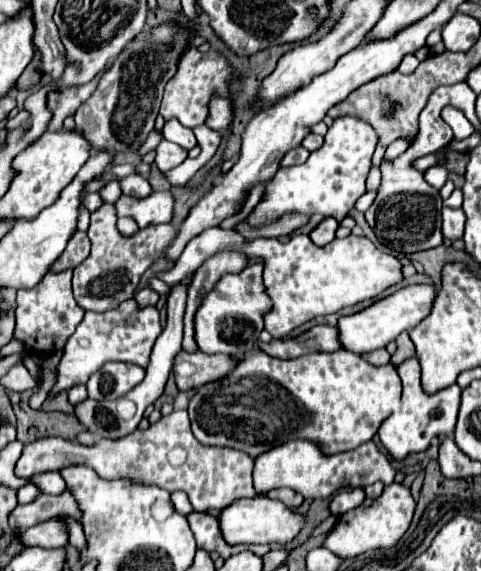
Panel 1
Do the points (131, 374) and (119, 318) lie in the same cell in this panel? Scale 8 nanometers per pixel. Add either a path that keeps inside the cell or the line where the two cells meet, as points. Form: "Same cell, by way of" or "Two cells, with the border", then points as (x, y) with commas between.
Two cells, with the border (86, 384), (89, 381), (89, 378), (94, 373), (96, 373), (97, 370), (100, 370), (107, 362), (128, 362), (138, 364), (139, 366), (145, 368)

